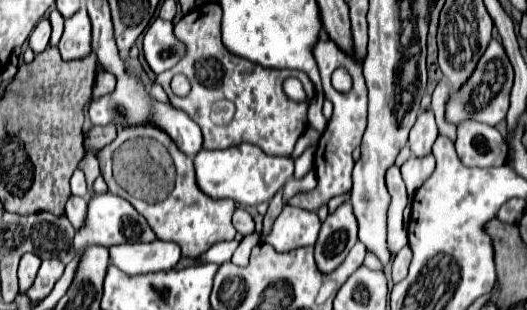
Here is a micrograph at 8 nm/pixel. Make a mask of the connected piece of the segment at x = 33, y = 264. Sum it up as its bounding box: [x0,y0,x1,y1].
[17,254,41,294]

